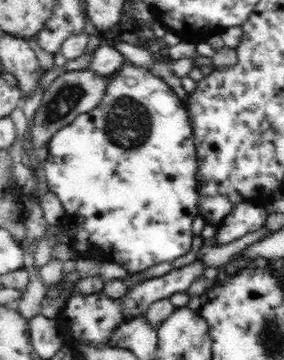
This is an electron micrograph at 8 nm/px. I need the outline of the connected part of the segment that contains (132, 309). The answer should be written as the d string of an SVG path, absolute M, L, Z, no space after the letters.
M197 257L196 260L172 269L162 277L147 279L136 284L121 298L126 322L132 318L144 316L152 302L171 297L175 292L187 291L196 280L204 276L206 267L208 266L203 260Z

